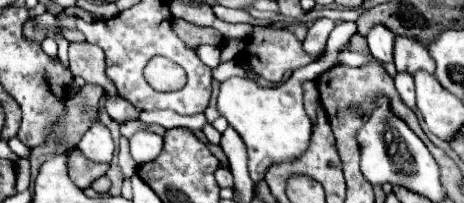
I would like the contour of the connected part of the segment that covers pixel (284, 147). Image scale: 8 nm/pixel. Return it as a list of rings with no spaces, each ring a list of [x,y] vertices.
[[[356,22],[338,24],[330,32],[328,46],[326,46],[324,54],[316,62],[296,70],[292,74],[292,78],[288,78],[278,88],[262,88],[262,86],[252,84],[246,78],[228,78],[220,84],[218,112],[244,138],[244,142],[248,146],[248,170],[250,170],[250,178],[254,182],[262,180],[266,170],[272,164],[292,162],[308,150],[308,144],[310,144],[310,138],[312,138],[312,122],[304,112],[304,102],[302,102],[302,94],[300,94],[302,92],[302,82],[304,80],[314,80],[324,70],[332,68],[338,60],[340,50],[344,48],[344,44],[348,42],[348,38],[354,32],[356,32]]]

